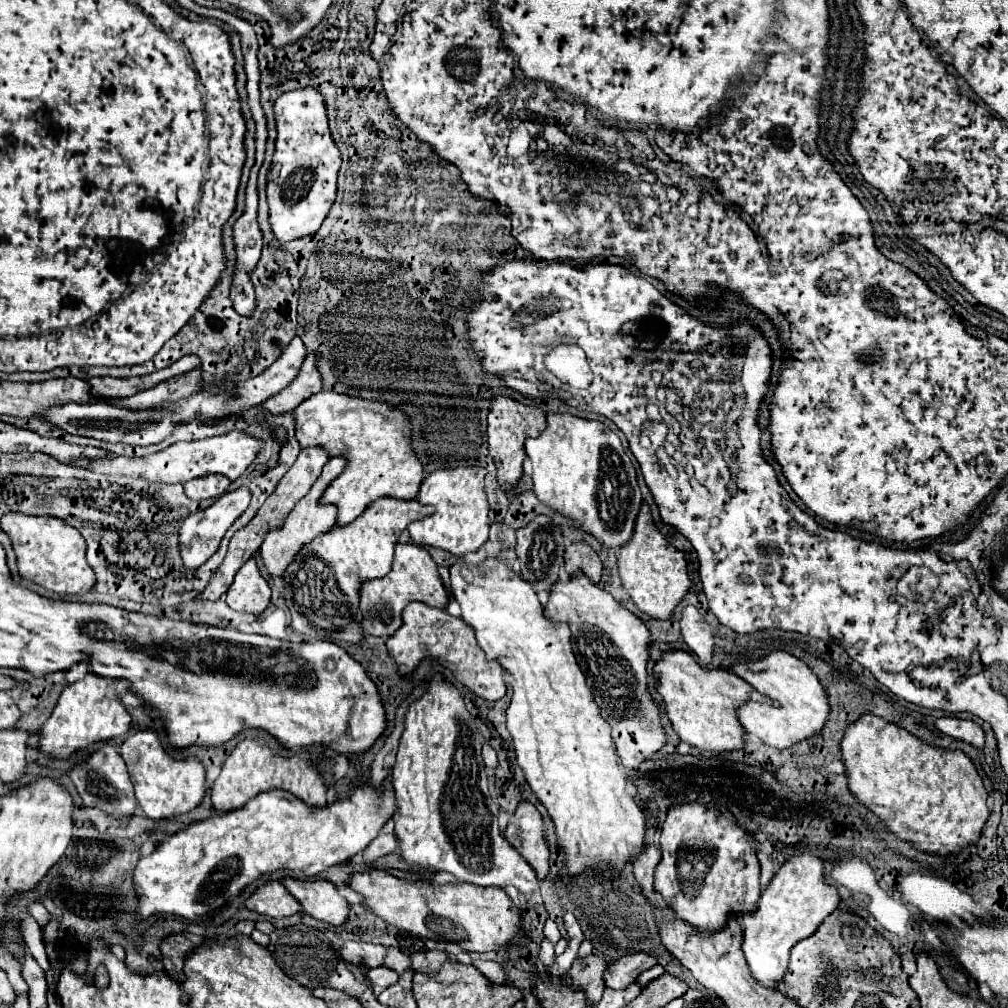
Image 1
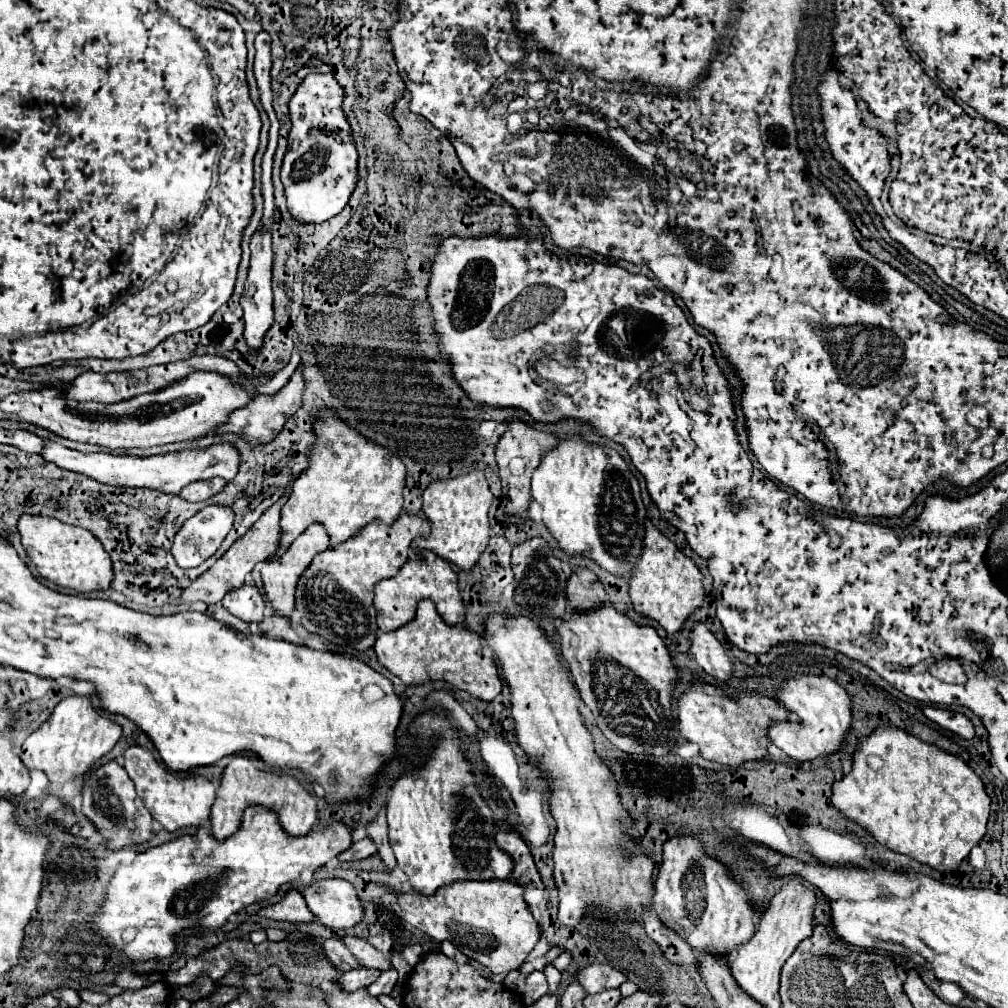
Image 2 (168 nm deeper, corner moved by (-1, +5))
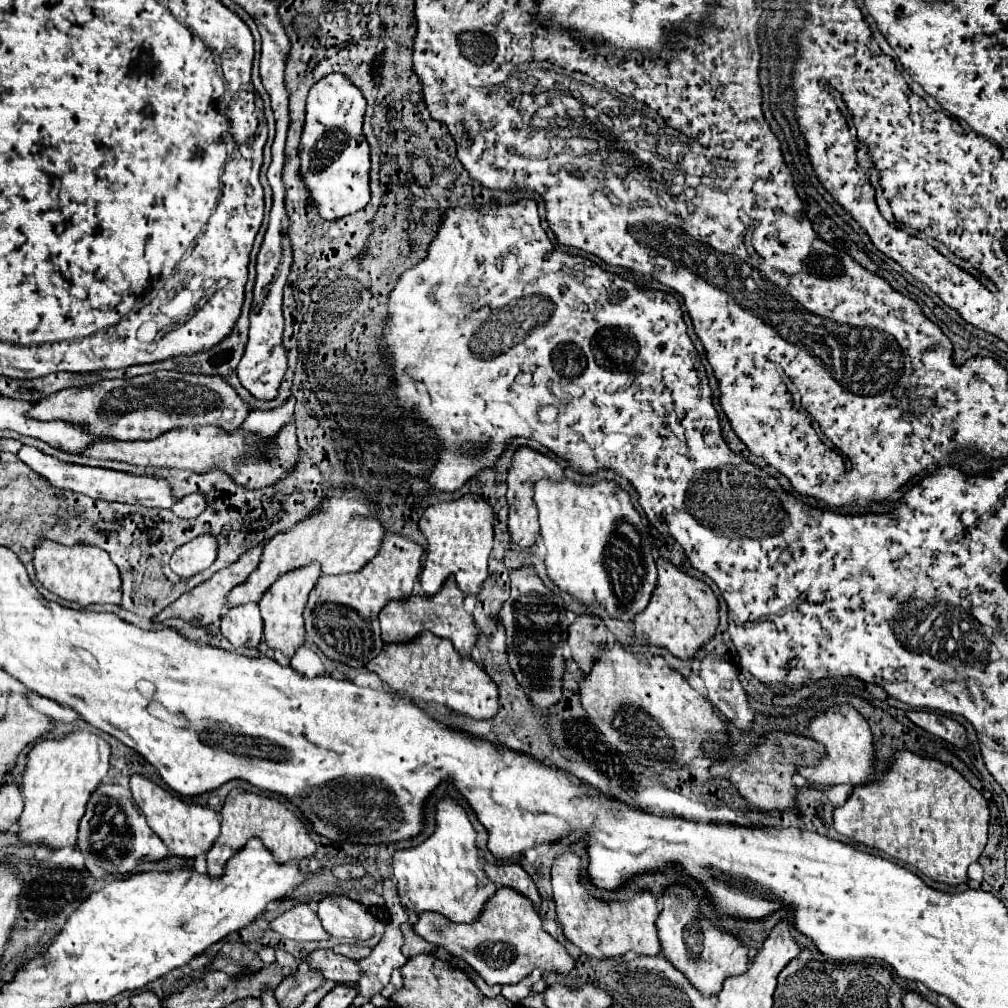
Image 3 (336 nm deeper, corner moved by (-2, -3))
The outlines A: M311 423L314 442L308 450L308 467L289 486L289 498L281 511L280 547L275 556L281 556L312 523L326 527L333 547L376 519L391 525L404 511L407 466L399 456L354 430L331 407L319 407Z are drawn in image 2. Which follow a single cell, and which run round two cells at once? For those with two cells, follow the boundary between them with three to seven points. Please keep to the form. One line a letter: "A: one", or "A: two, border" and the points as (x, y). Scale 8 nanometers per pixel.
A: one

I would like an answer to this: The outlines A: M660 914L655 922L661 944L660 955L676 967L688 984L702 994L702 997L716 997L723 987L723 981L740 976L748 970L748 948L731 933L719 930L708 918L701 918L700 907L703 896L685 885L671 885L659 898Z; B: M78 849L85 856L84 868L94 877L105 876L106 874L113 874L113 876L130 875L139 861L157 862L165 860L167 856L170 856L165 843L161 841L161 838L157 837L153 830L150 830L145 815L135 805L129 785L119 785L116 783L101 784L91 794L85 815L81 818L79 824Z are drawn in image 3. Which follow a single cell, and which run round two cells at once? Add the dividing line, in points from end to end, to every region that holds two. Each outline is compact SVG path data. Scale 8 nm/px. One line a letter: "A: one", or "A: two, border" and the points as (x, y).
A: one
B: one

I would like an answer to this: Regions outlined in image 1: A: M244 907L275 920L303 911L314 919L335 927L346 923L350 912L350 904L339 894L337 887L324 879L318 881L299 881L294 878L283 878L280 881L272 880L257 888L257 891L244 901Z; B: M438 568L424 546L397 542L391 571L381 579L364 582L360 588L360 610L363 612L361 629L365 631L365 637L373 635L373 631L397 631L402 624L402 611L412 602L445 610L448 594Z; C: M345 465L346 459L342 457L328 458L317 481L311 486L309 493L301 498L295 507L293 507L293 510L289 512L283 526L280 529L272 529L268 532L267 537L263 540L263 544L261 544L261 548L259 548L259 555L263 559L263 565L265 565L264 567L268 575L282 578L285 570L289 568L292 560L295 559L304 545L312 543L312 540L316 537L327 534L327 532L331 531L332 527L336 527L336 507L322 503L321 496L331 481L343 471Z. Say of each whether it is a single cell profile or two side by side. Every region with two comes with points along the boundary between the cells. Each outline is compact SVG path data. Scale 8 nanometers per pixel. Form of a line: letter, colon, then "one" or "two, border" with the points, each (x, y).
A: two, border (280, 881), (299, 903), (302, 910)
B: one
C: one

